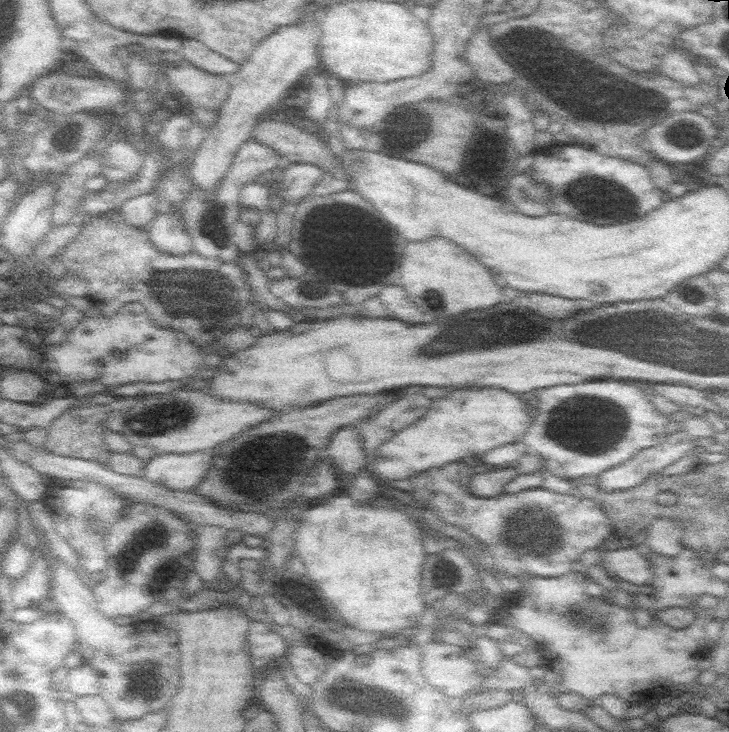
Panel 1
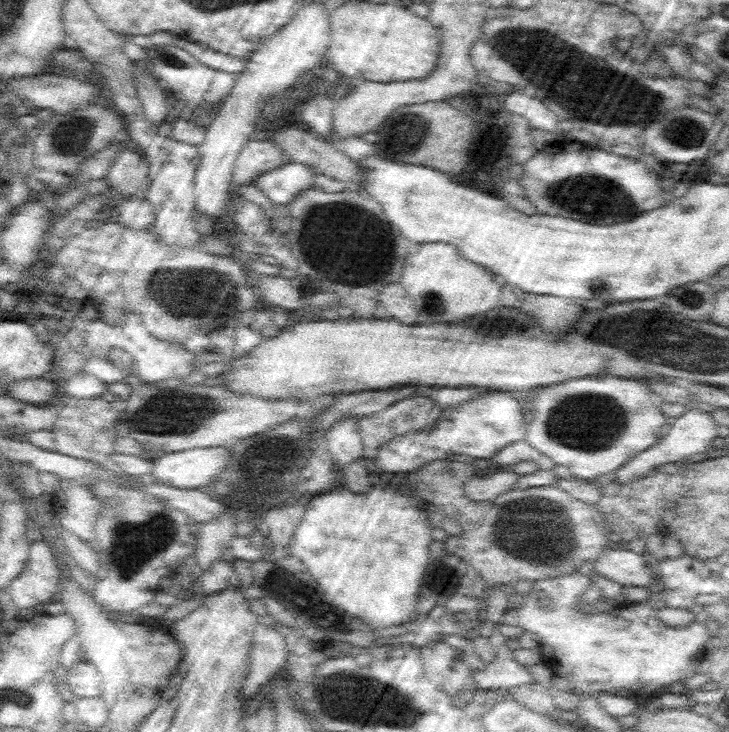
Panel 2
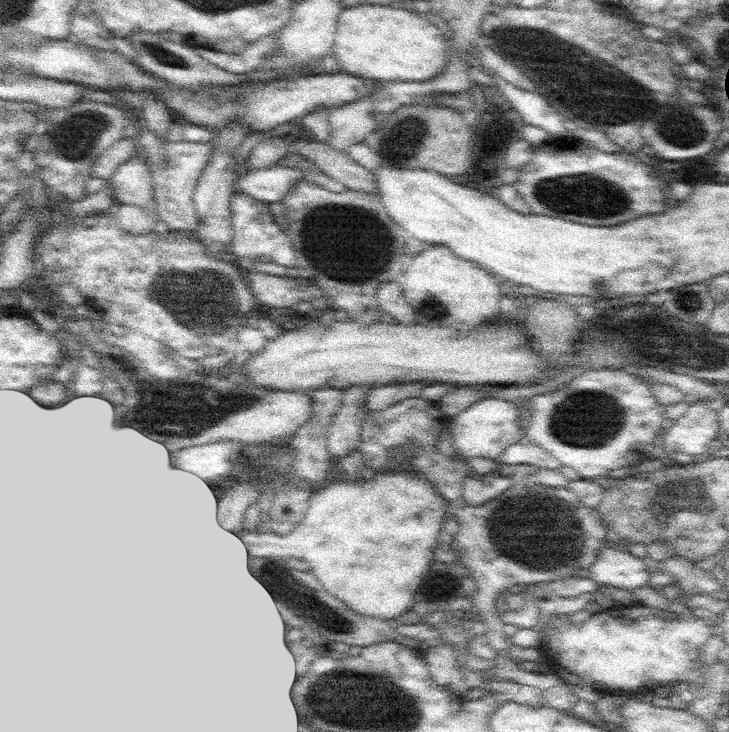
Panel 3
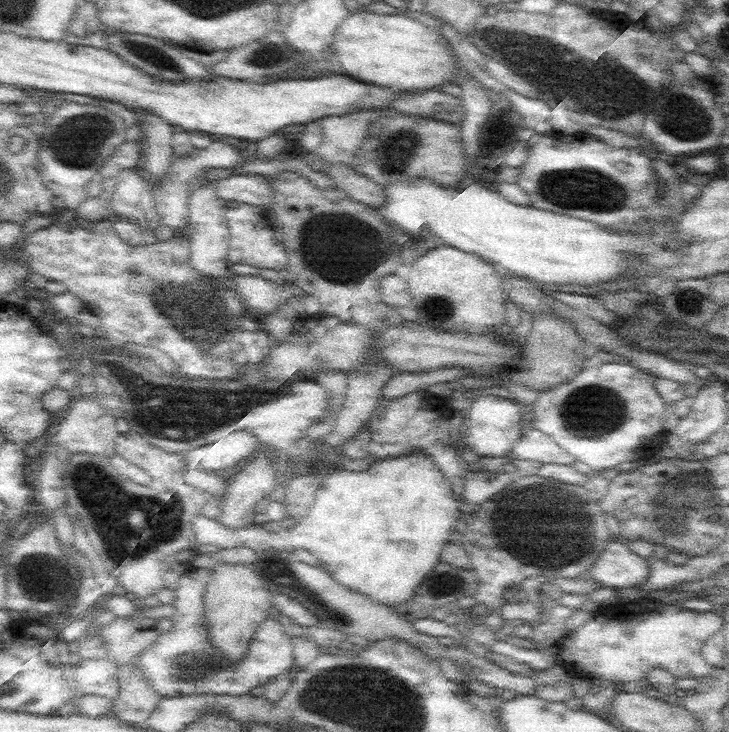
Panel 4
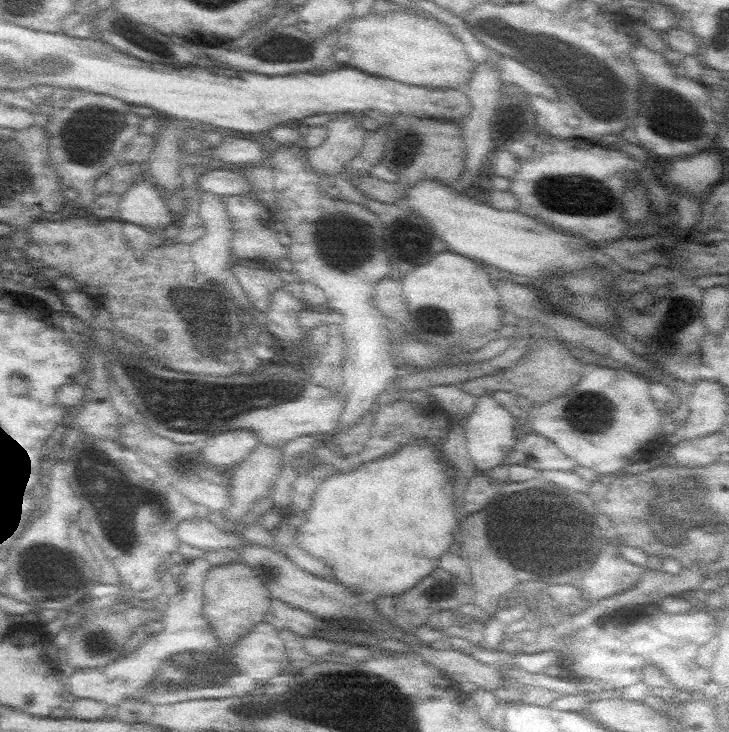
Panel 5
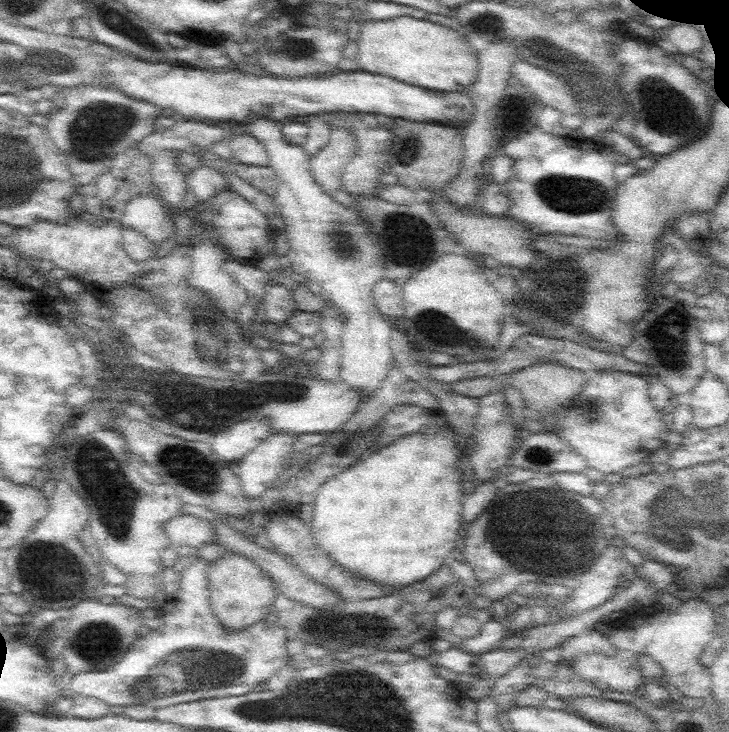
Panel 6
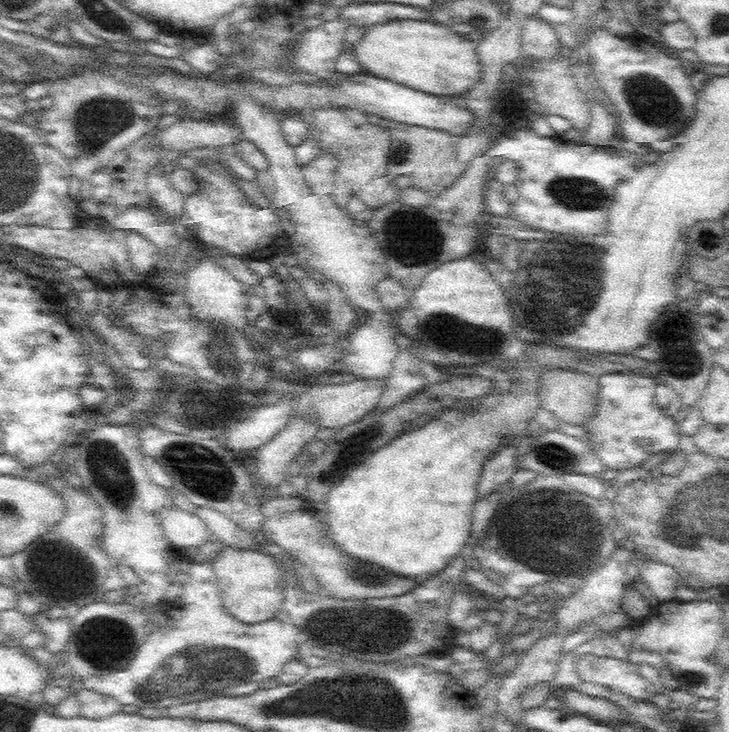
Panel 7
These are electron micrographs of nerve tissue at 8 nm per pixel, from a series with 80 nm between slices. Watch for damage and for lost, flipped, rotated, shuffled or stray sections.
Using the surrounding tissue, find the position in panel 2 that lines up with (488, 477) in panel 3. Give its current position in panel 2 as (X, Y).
(488, 477)

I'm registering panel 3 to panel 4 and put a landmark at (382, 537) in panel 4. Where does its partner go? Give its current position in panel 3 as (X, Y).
(377, 542)

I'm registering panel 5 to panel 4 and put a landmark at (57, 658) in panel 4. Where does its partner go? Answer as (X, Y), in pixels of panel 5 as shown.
(52, 663)

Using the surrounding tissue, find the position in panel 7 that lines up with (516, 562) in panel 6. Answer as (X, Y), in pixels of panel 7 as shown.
(523, 561)

